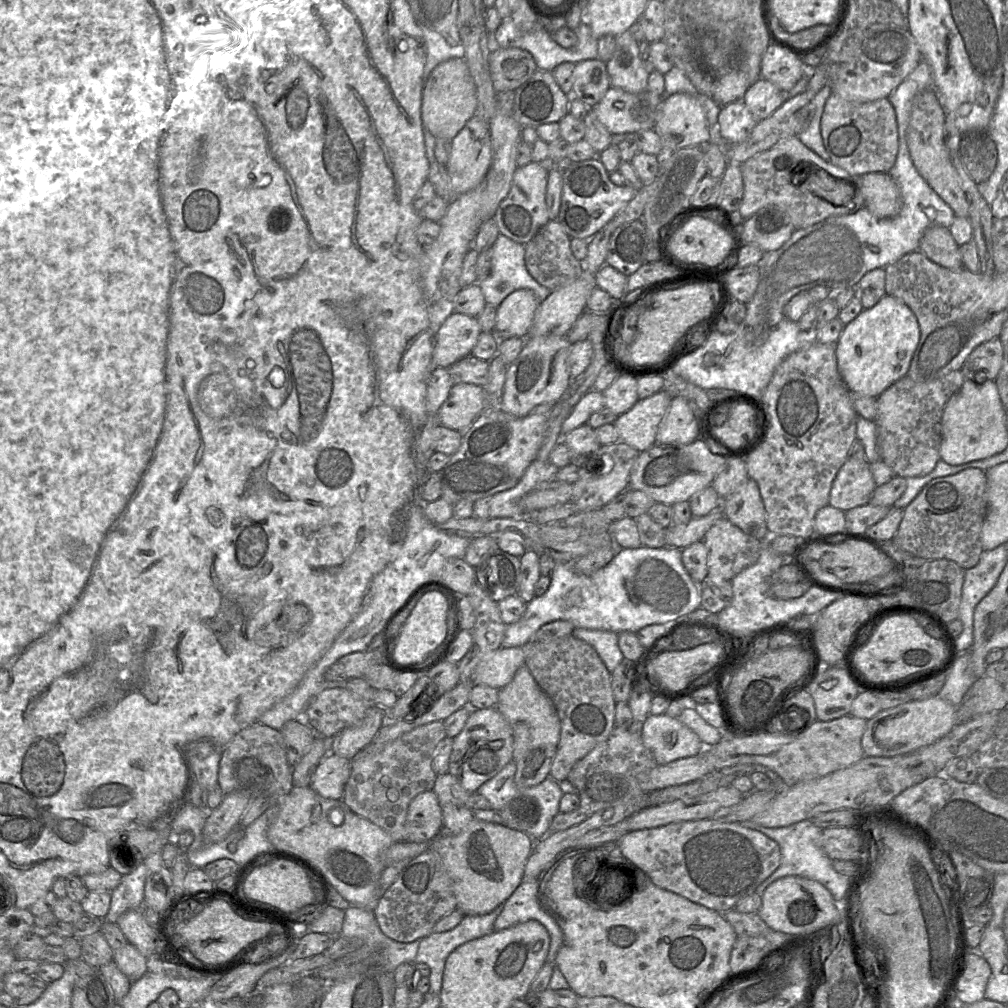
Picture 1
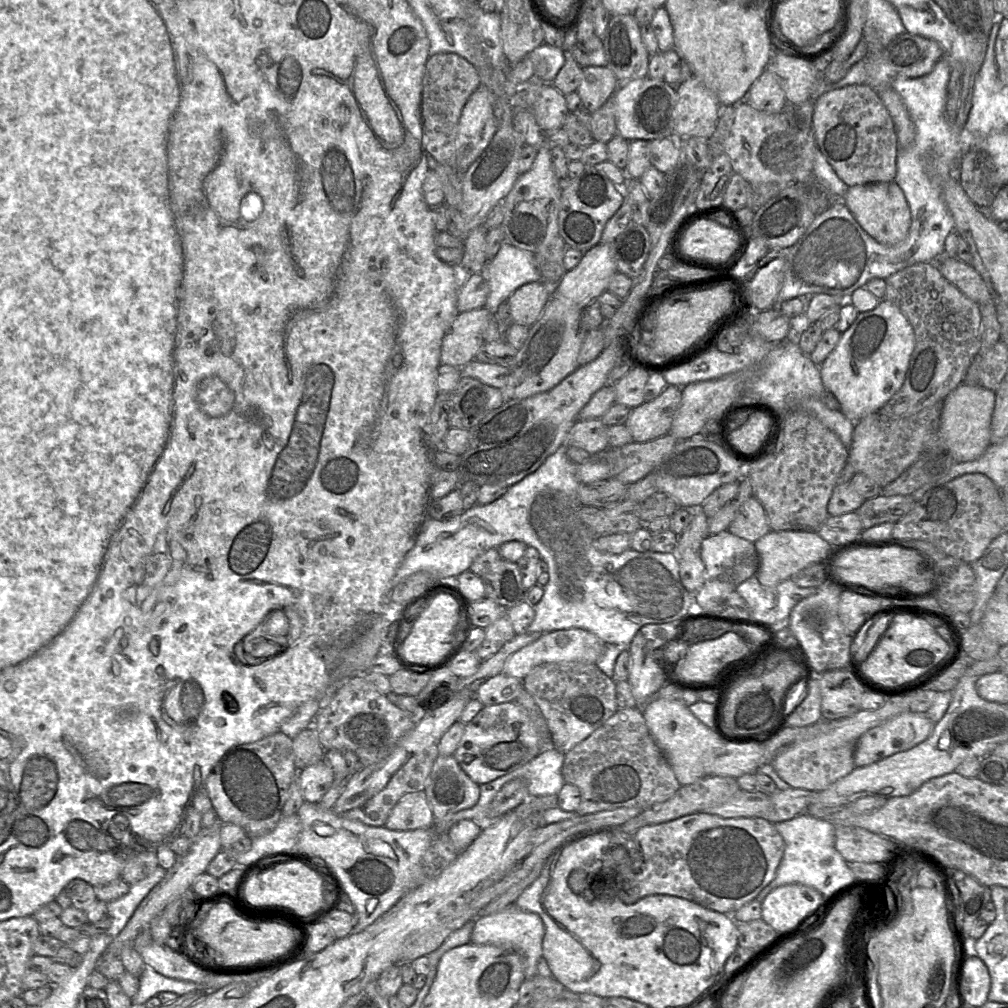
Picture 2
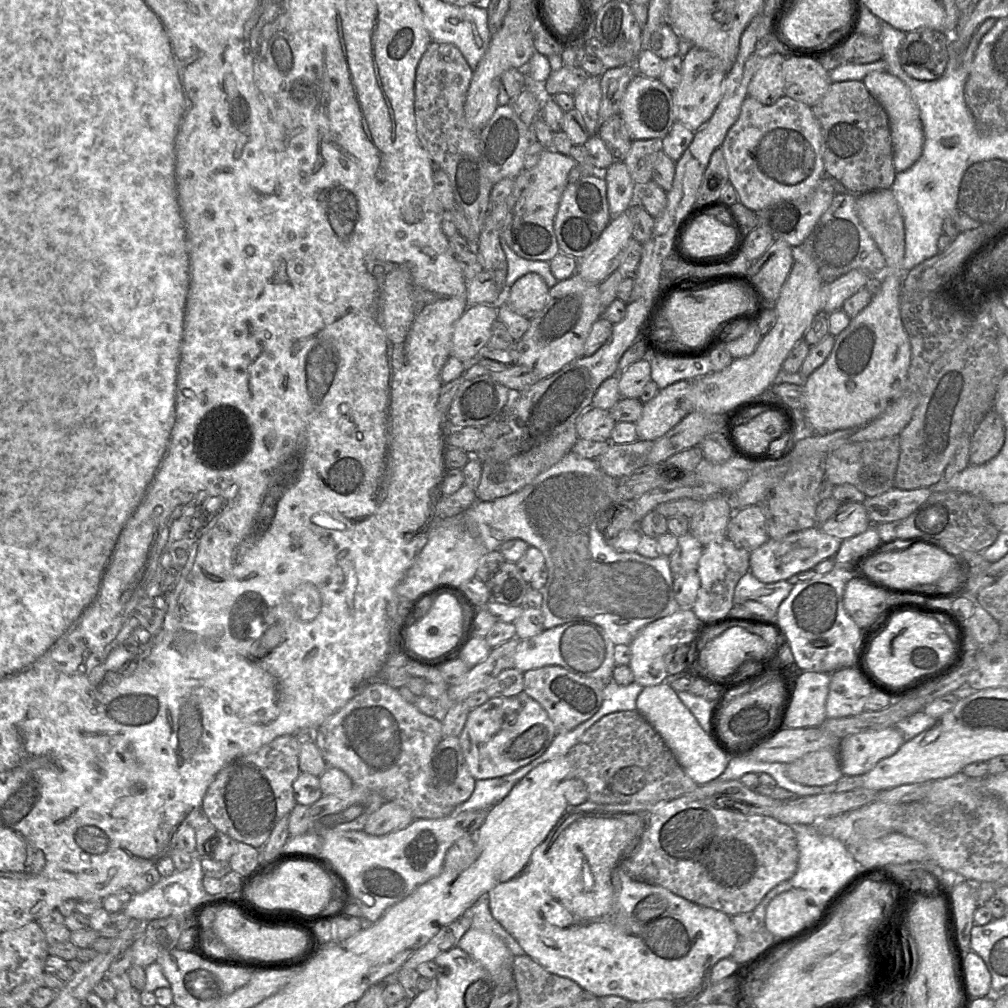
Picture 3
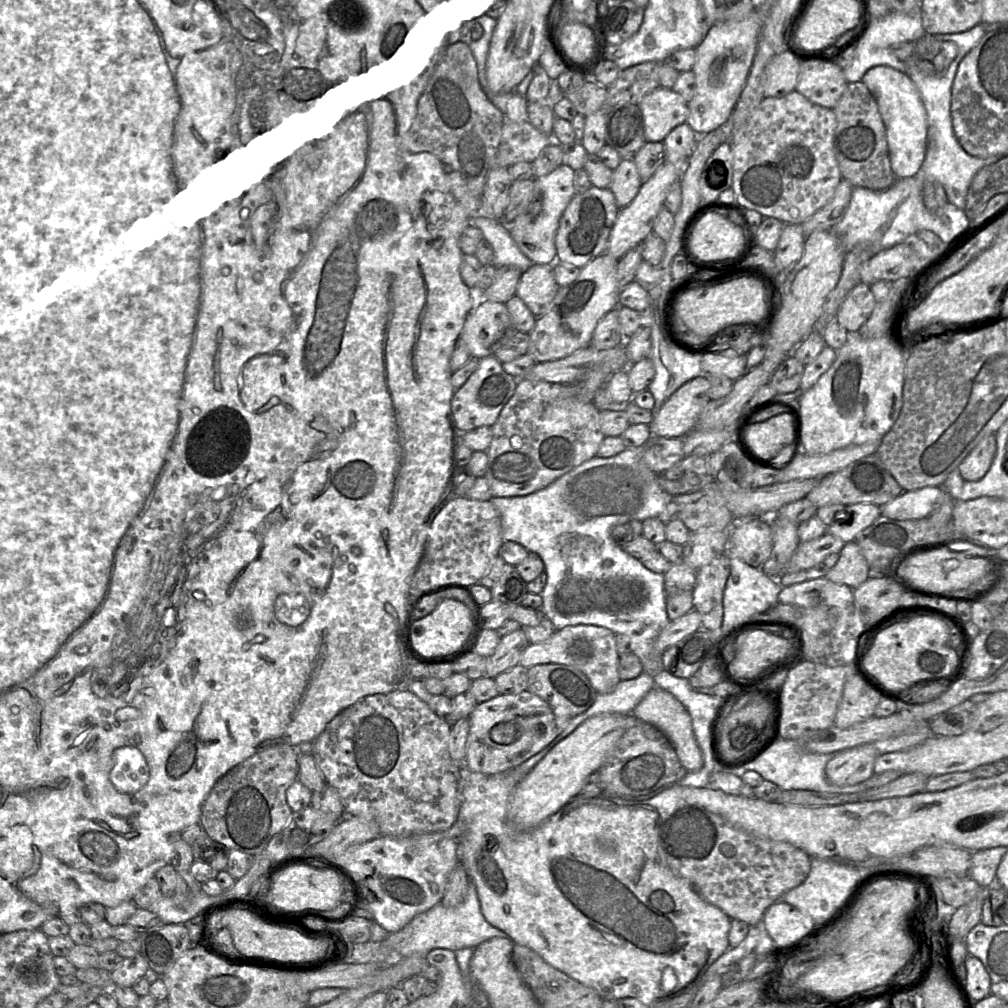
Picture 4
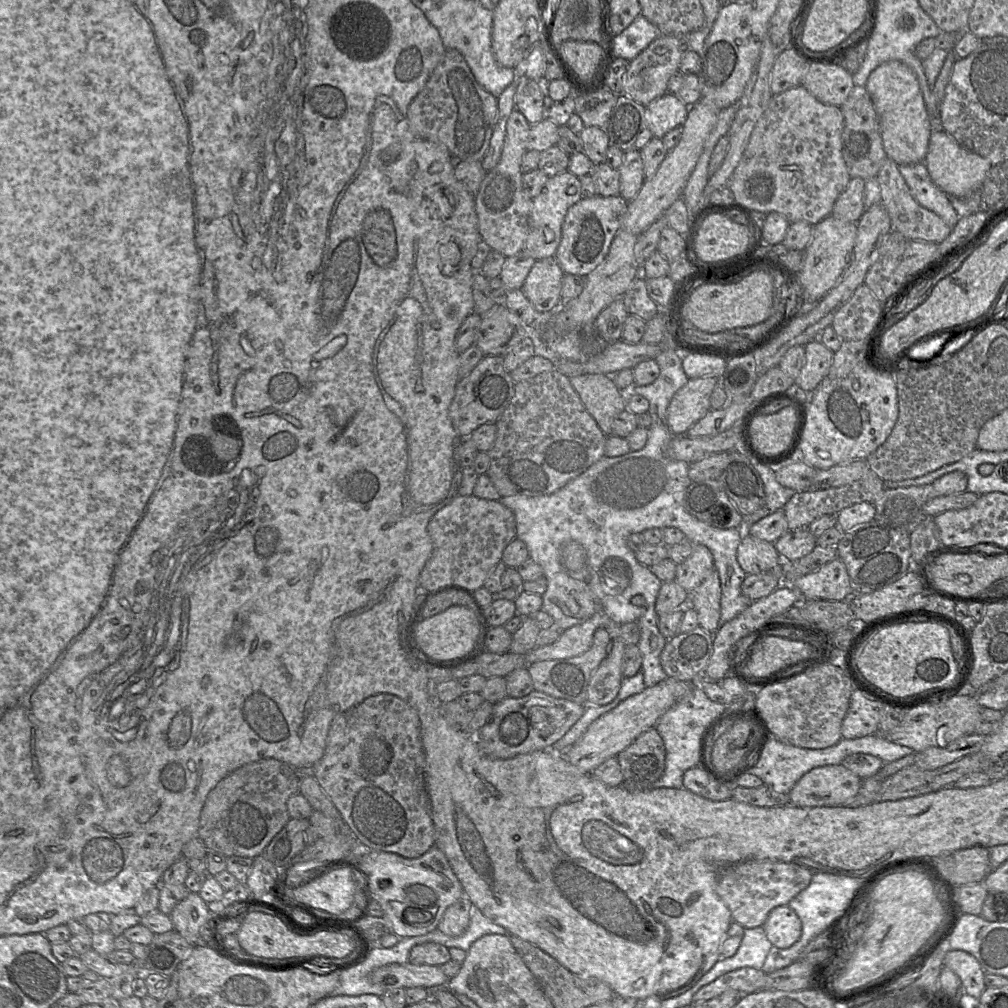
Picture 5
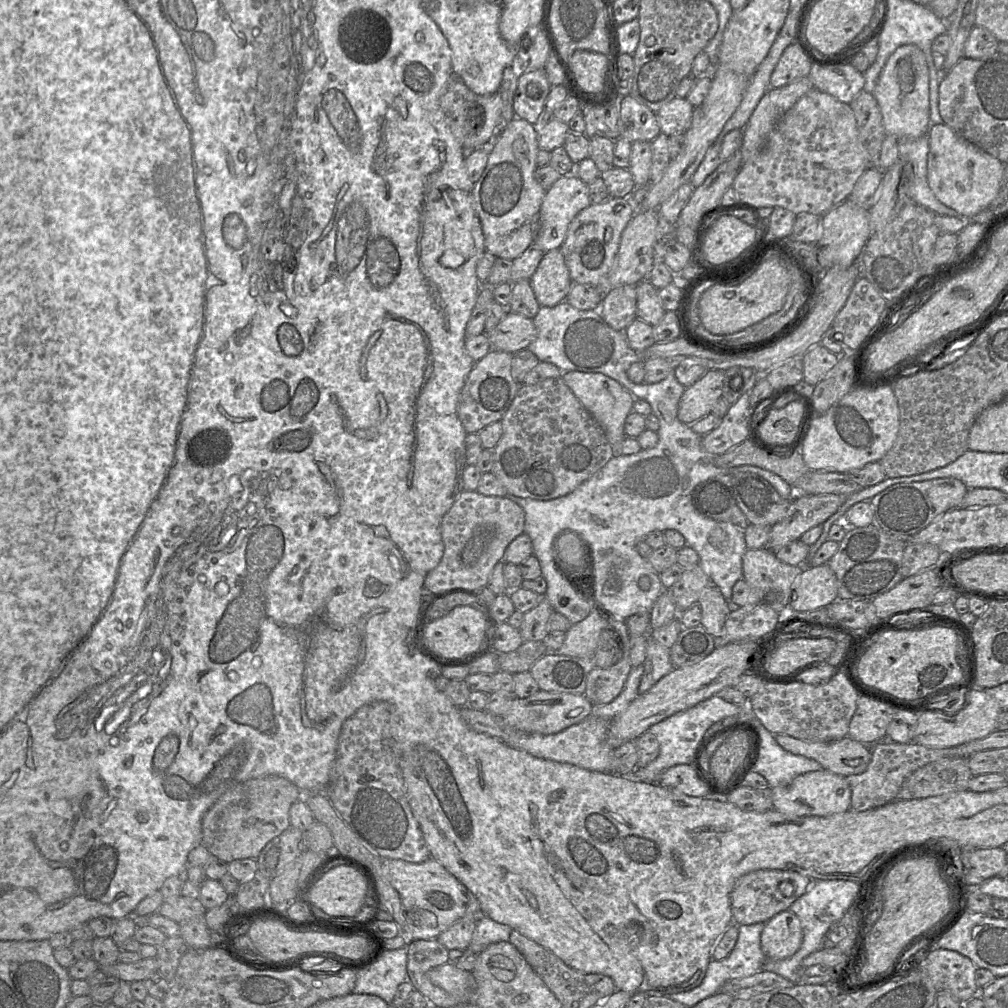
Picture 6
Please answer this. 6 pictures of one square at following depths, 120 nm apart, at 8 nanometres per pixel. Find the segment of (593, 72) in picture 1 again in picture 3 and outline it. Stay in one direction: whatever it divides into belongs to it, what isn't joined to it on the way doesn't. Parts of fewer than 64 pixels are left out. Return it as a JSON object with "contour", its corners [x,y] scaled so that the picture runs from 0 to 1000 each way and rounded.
{"contour":[[[584,75],[568,94],[570,107],[575,111],[585,135],[592,134],[595,126],[594,107],[596,104],[595,76]]]}

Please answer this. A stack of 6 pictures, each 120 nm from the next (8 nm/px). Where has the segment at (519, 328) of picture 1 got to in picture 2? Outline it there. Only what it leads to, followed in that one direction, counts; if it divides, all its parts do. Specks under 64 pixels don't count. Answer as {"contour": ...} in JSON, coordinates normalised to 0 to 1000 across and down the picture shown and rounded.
{"contour":[[[535,280],[517,283],[503,297],[507,319],[526,324],[536,315],[546,296]]]}

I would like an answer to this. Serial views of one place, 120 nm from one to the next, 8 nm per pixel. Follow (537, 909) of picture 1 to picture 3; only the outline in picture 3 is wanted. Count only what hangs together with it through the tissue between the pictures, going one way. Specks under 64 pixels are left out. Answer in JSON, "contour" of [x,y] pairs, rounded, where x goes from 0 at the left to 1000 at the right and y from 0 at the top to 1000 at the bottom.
{"contour":[[[465,922],[460,929],[456,932],[453,939],[465,946],[471,953],[473,953],[479,960],[481,960],[486,966],[493,970],[495,974],[495,965],[498,960],[505,960],[509,967],[509,947],[500,935],[493,929],[482,926],[472,922]]]}

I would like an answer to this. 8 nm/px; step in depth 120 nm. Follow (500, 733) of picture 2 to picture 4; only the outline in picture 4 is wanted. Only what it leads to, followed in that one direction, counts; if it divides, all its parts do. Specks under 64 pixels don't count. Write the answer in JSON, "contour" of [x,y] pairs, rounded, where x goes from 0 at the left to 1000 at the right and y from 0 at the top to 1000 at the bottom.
{"contour":[[[520,685],[515,688],[495,688],[473,697],[464,713],[461,761],[493,768],[511,762],[536,746],[560,724],[566,712],[552,709],[541,694]]]}

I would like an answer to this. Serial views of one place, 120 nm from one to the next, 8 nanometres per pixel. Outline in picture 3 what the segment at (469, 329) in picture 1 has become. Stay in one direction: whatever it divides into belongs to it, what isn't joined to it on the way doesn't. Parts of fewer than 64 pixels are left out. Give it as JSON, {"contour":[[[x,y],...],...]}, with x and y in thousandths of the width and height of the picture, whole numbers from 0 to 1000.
{"contour":[[[493,302],[465,303],[450,322],[448,331],[447,353],[461,360],[471,357],[475,349],[483,343],[489,320],[494,316]]]}

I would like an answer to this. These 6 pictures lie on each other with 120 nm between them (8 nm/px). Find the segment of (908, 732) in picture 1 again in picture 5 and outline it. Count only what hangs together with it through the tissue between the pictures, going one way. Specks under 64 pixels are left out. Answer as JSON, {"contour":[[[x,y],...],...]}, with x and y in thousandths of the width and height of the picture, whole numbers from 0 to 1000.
{"contour":[[[835,758],[808,762],[786,781],[784,799],[792,801],[832,800],[848,790],[855,773]]]}

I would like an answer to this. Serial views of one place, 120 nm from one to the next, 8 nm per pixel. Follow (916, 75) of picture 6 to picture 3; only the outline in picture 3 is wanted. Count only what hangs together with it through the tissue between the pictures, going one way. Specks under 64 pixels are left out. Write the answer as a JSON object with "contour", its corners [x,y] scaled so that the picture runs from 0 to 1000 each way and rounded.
{"contour":[[[865,70],[855,79],[863,93],[873,102],[882,116],[886,145],[886,164],[890,172],[906,165],[915,153],[917,130],[910,103],[900,84],[880,70]]]}

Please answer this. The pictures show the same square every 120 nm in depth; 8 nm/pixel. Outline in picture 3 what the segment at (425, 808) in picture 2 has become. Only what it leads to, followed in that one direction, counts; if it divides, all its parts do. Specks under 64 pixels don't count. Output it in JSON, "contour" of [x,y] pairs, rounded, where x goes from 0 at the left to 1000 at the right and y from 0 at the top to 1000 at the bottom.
{"contour":[[[383,796],[367,809],[360,824],[366,828],[380,829],[403,821],[410,813],[406,804],[395,797]]]}

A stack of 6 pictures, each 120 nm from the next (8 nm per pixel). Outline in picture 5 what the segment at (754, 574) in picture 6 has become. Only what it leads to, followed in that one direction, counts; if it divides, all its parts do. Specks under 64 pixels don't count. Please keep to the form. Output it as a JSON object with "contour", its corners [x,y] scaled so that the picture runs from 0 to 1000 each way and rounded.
{"contour":[[[738,531],[731,545],[731,557],[740,569],[763,567],[780,559],[772,550],[768,539]]]}

